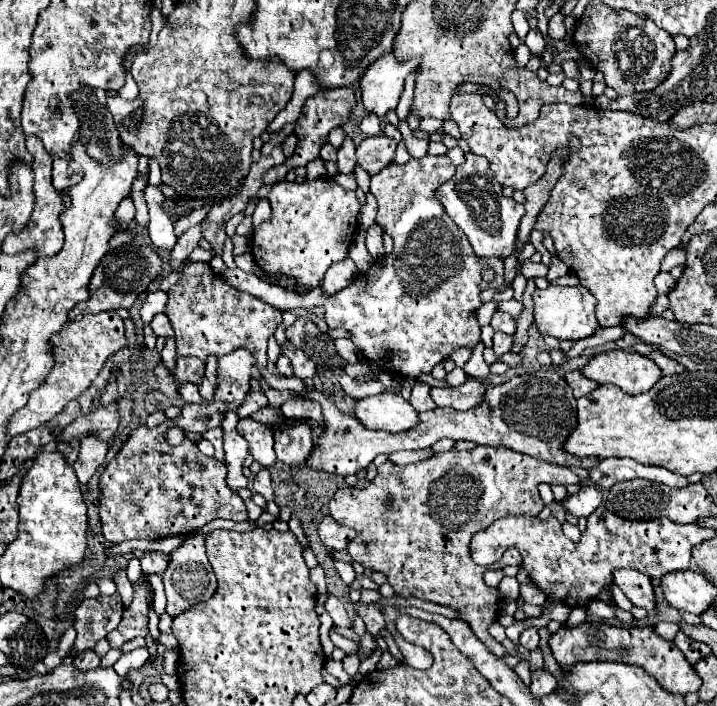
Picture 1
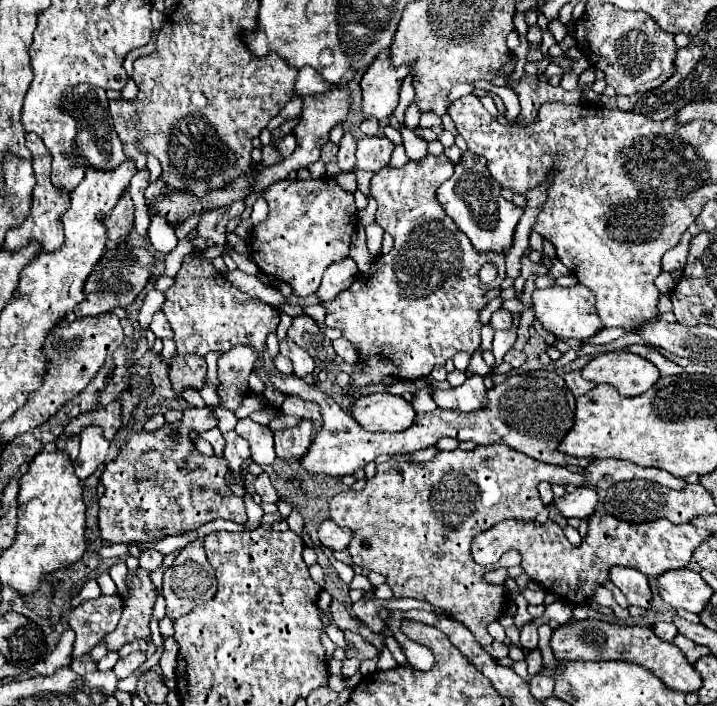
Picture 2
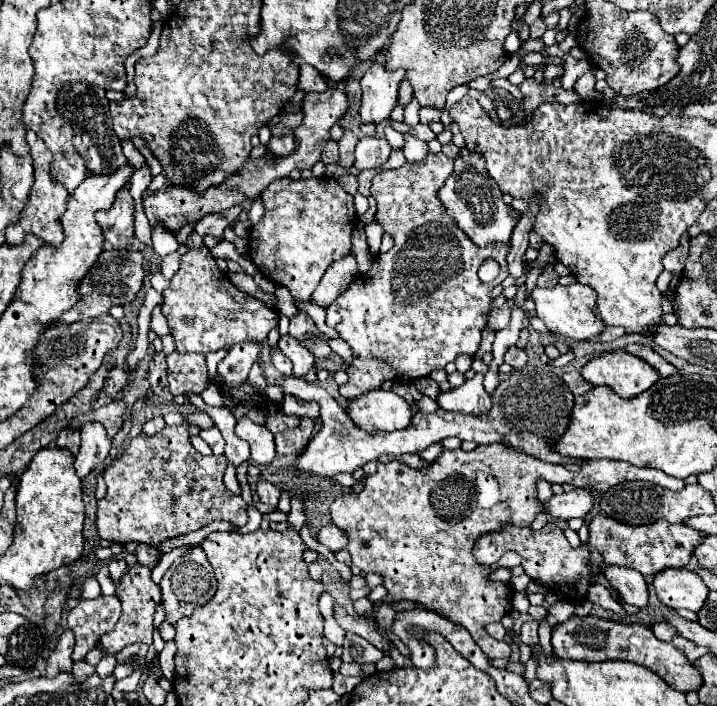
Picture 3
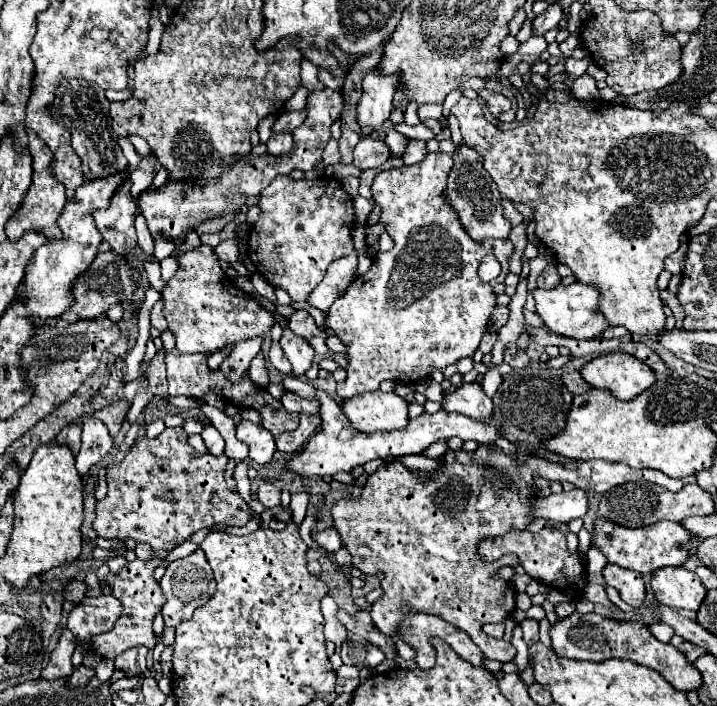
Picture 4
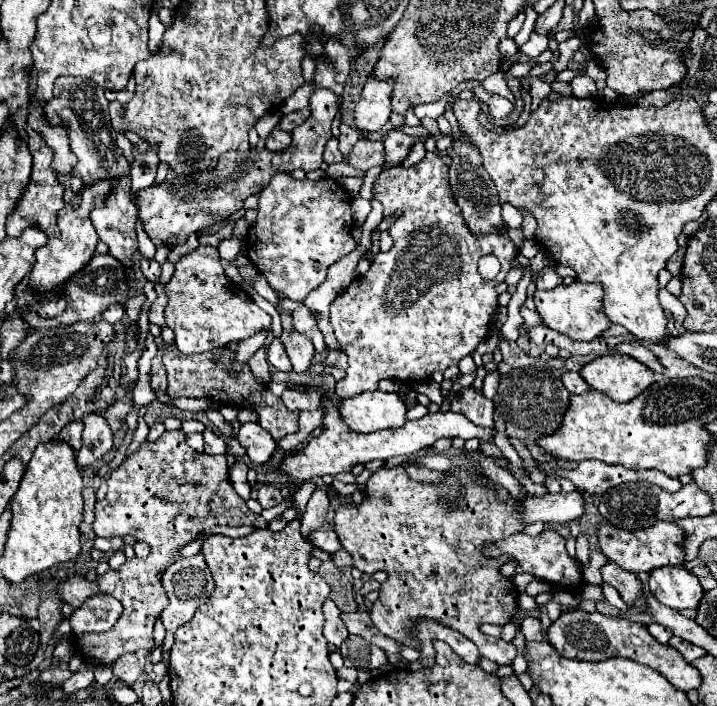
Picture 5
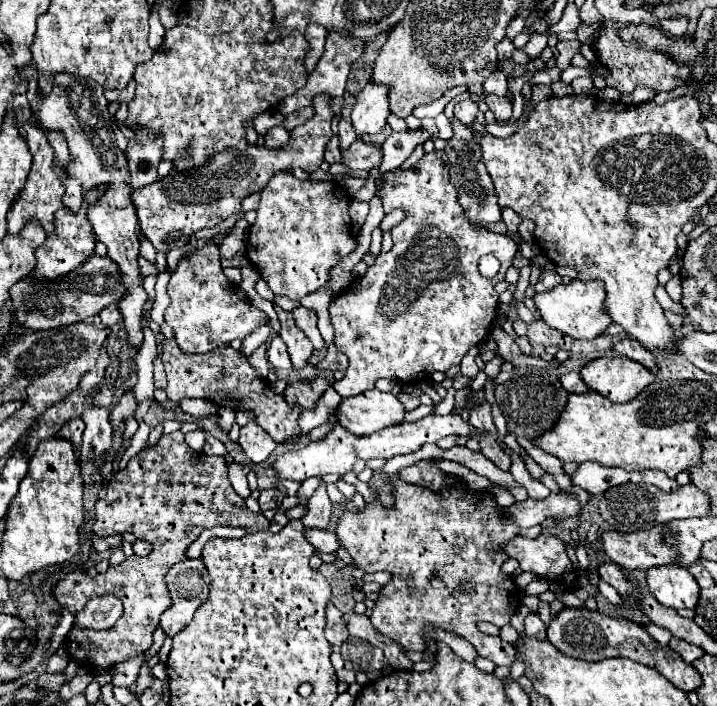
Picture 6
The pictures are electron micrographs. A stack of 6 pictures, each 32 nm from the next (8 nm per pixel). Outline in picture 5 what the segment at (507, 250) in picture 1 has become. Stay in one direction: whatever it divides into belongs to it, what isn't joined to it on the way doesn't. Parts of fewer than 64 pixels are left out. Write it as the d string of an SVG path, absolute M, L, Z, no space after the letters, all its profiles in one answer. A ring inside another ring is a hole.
M462 134L462 138L454 142L454 148L448 152L452 158L452 168L450 168L450 188L452 188L452 196L456 200L456 204L462 210L462 218L466 222L466 226L470 228L470 232L474 236L484 236L484 234L506 234L508 226L502 218L502 206L500 206L500 198L496 192L496 186L492 184L492 178L488 176L488 172L482 166L482 156L476 150L476 146L472 146L468 142L468 138Z

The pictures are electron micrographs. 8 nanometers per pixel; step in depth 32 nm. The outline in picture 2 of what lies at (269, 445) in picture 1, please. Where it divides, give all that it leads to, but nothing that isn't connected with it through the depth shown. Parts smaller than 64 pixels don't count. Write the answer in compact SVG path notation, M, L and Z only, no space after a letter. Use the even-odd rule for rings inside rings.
M244 418L244 420L238 420L236 432L250 442L250 452L252 452L254 462L258 462L260 466L266 466L276 460L274 438L268 426L262 426L250 418Z

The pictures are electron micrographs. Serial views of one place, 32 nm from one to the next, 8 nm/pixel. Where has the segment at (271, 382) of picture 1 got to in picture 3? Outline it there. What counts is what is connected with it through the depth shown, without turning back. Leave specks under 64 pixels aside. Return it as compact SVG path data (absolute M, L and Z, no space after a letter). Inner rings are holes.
M192 248L182 256L180 270L170 280L170 286L162 292L162 314L168 318L172 336L176 340L176 352L200 352L228 350L238 342L262 344L272 328L278 326L278 312L268 304L240 292L230 284L208 254L208 248ZM530 368L530 370L516 370L506 380L498 384L492 398L492 408L484 412L484 416L468 416L460 412L448 412L438 408L432 414L414 414L412 424L404 430L396 432L374 432L368 434L362 428L356 428L352 424L352 418L336 404L336 400L320 386L308 384L302 378L290 376L276 380L276 386L284 390L284 394L294 394L302 400L316 400L320 406L320 418L322 428L320 432L310 440L306 452L302 452L296 458L296 468L318 474L318 476L336 476L342 472L352 474L356 468L362 468L364 464L376 460L378 456L402 456L402 454L414 454L430 444L440 442L442 438L456 436L460 440L474 440L476 444L494 444L494 442L506 442L514 450L520 450L528 456L534 456L538 460L550 462L550 464L584 464L586 460L572 460L566 456L560 456L554 450L554 442L568 430L570 414L574 408L574 396L564 384L564 380L550 368Z

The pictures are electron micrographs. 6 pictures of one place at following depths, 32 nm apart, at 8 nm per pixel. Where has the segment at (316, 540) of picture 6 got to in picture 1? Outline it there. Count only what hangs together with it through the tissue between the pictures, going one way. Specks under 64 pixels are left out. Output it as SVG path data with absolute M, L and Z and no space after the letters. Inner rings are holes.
M324 516L324 520L318 526L318 534L320 540L332 548L332 550L344 550L348 546L348 542L352 540L352 536L356 536L356 530L340 526L332 520L332 516Z

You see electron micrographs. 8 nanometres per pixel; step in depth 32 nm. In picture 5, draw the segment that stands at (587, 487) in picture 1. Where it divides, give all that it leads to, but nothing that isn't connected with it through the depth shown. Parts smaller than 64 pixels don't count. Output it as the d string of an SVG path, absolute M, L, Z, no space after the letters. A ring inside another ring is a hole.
M580 490L546 494L546 496L528 496L524 500L524 522L550 522L564 524L576 520L584 514L584 494Z

